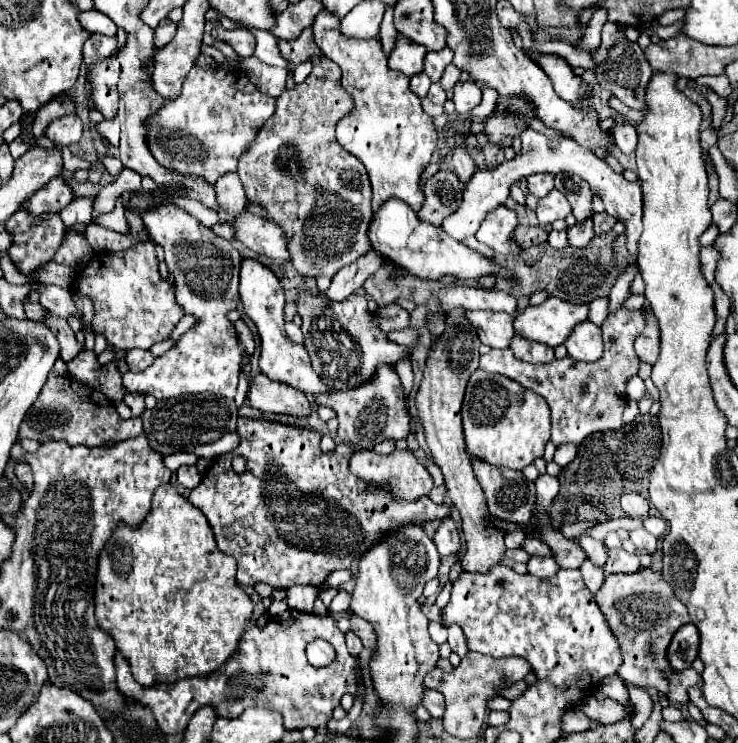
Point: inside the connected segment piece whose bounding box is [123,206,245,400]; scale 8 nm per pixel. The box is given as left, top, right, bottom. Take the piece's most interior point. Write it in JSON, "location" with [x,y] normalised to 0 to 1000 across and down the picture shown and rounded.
{"location":[279,361]}

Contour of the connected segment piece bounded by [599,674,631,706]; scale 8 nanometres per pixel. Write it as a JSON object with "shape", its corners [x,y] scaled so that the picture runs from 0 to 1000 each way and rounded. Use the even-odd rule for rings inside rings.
{"shape":[[[833,907],[833,910],[825,910],[814,918],[814,926],[812,926],[822,939],[831,939],[847,950],[855,950],[852,945],[852,934],[850,934],[850,926],[847,926],[847,918]]]}

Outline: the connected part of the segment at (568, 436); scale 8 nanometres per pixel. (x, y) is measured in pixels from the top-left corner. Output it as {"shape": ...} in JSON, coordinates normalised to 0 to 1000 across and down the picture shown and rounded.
{"shape":[[[836,417],[831,425],[822,425],[817,433],[817,460],[820,474],[806,487],[779,487],[771,479],[763,485],[749,485],[747,490],[714,490],[695,479],[695,474],[687,471],[665,471],[663,476],[652,479],[649,495],[654,498],[671,498],[698,514],[703,514],[709,522],[736,533],[747,549],[747,592],[752,598],[776,595],[787,598],[798,584],[814,581],[814,579],[836,579],[844,573],[841,557],[850,541],[847,533],[847,514],[858,503],[863,503],[866,482],[860,479],[858,460],[871,447],[874,431],[871,417],[855,420],[855,417]]]}

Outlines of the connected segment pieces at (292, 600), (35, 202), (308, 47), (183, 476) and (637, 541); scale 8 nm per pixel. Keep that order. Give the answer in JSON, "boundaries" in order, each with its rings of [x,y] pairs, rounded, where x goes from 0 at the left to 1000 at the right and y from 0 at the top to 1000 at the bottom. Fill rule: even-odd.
{"boundaries":[[[[400,789],[400,791],[389,794],[389,813],[392,813],[392,818],[405,821],[405,824],[421,824],[430,799],[432,799],[430,794],[421,794],[413,789]]],[[[75,237],[75,242],[66,242],[31,275],[31,283],[42,285],[45,291],[61,285],[83,285],[96,269],[102,269],[96,250],[83,237]]],[[[423,36],[413,38],[402,54],[397,54],[397,57],[381,54],[381,57],[378,57],[381,75],[383,75],[392,86],[397,86],[397,89],[415,83],[420,81],[421,77],[430,75],[430,73],[438,75],[438,70],[432,70],[432,65],[427,65],[424,57],[427,57],[427,54],[424,54]]],[[[245,627],[240,633],[240,646],[243,646],[245,654],[262,659],[272,649],[272,641],[267,638],[267,630],[264,627]]],[[[873,711],[854,715],[852,724],[863,738],[879,744],[881,747],[886,746],[890,740],[890,724]]]]}

